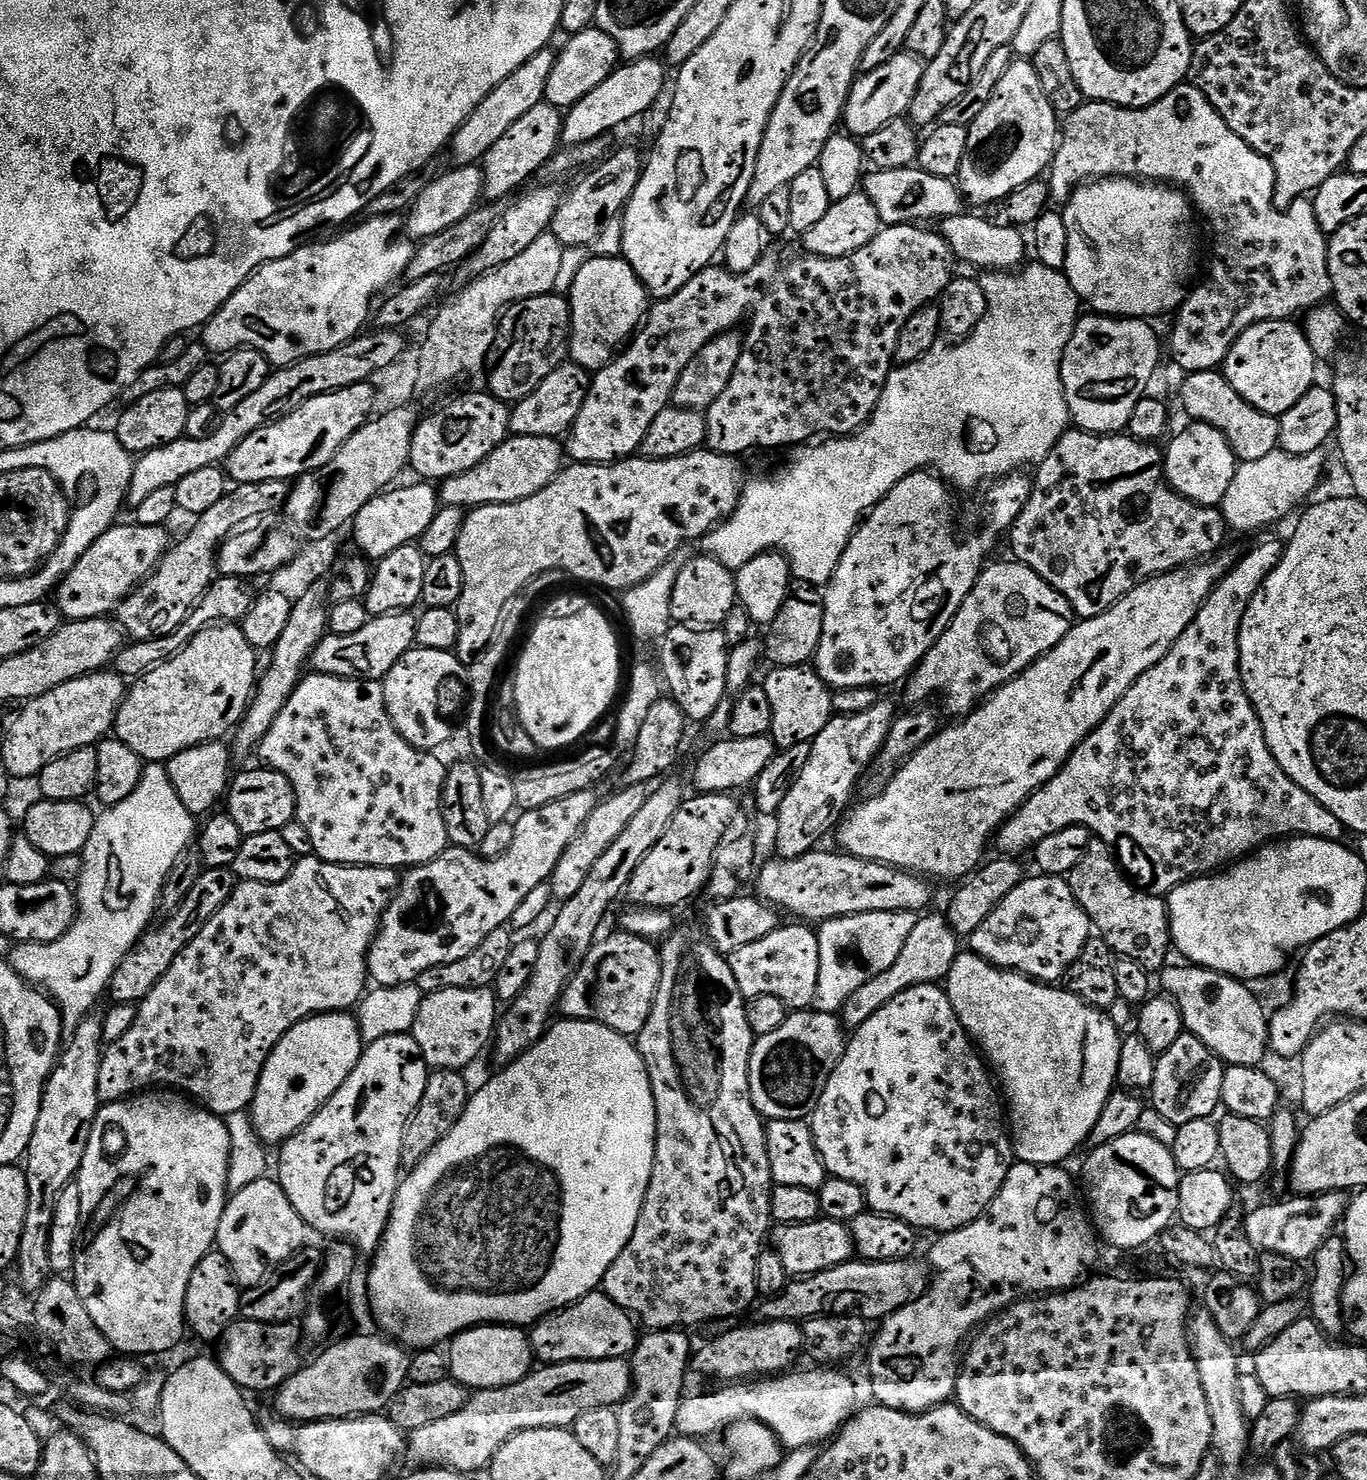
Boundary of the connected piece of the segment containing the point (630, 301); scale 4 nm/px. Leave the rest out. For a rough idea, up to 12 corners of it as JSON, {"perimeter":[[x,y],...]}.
{"perimeter":[[592,257],[568,293],[573,363],[612,362],[650,308],[623,257]]}

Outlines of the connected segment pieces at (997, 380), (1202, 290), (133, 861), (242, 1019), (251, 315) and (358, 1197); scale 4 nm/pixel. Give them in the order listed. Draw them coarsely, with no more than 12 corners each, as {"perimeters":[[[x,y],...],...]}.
{"perimeters":[[[1039,262],[893,367],[860,431],[749,479],[703,551],[824,586],[902,478],[976,488],[1070,428],[1082,315]],[[1195,84],[1067,113],[1048,188],[1175,182],[1217,232],[1181,373],[1333,299],[1311,199]],[[167,767],[105,807],[62,938],[16,944],[71,1034],[198,832]],[[401,877],[240,882],[103,1049],[98,1098],[252,1107],[355,1009]],[[374,216],[257,268],[212,354],[297,364],[361,335],[413,241]],[[373,1040],[279,1149],[313,1233],[372,1254],[429,1071]]]}

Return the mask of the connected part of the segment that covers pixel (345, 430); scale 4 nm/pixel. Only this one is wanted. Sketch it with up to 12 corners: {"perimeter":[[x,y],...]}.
{"perimeter":[[368,382],[318,394],[242,438],[233,485],[326,466],[376,411]]}

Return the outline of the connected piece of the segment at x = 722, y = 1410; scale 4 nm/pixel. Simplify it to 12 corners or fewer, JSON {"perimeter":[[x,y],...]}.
{"perimeter":[[834,1368],[687,1395],[675,1433],[758,1420],[787,1449],[817,1447],[855,1413]]}

